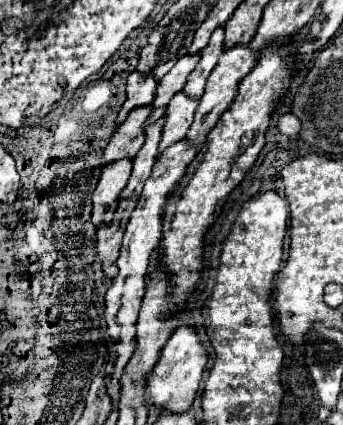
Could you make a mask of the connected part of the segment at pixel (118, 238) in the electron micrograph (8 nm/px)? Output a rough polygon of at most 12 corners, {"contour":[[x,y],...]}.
{"contour":[[124,197],[110,225],[100,225],[98,255],[106,277],[118,275],[126,217],[136,197]]}

